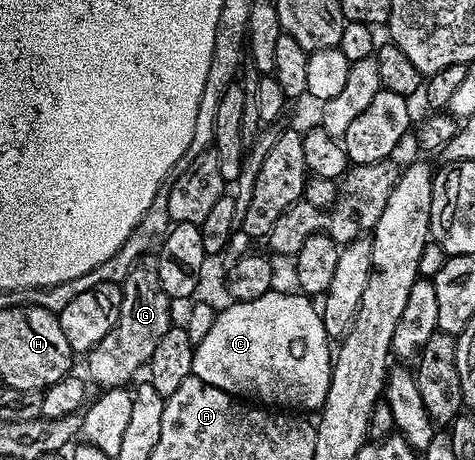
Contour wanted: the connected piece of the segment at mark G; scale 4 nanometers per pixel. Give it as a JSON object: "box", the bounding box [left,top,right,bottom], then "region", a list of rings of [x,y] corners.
{"box":[85,255,172,390],"region":[[[147,255],[138,260],[128,271],[126,280],[121,282],[122,302],[120,303],[120,319],[116,319],[116,327],[96,343],[90,352],[85,354],[86,369],[90,372],[89,380],[102,385],[103,390],[117,389],[125,386],[138,372],[145,370],[152,359],[152,351],[156,351],[156,343],[164,339],[164,335],[172,328],[170,321],[170,305],[172,298],[160,287],[160,271],[158,258]]]}

